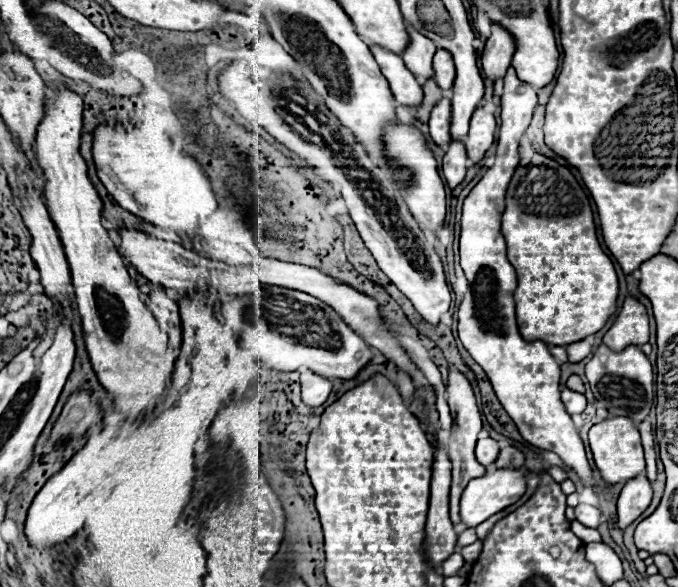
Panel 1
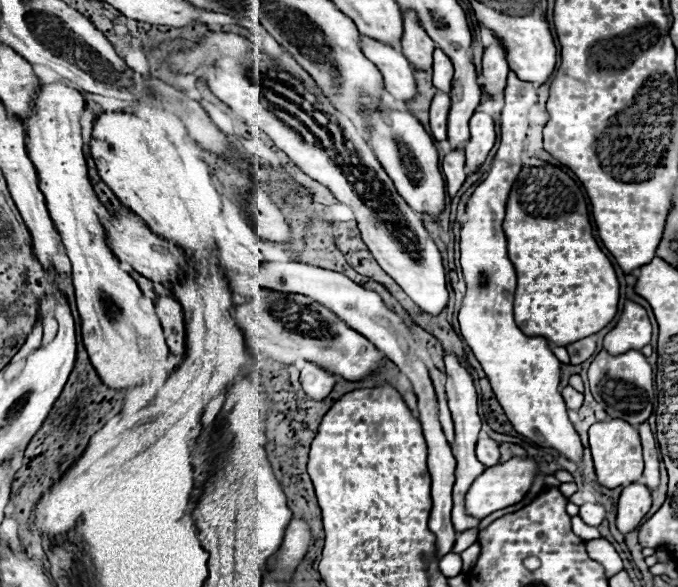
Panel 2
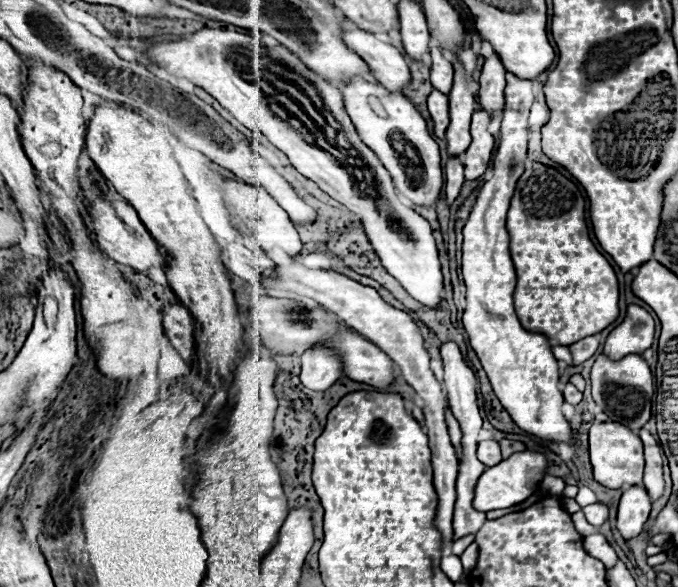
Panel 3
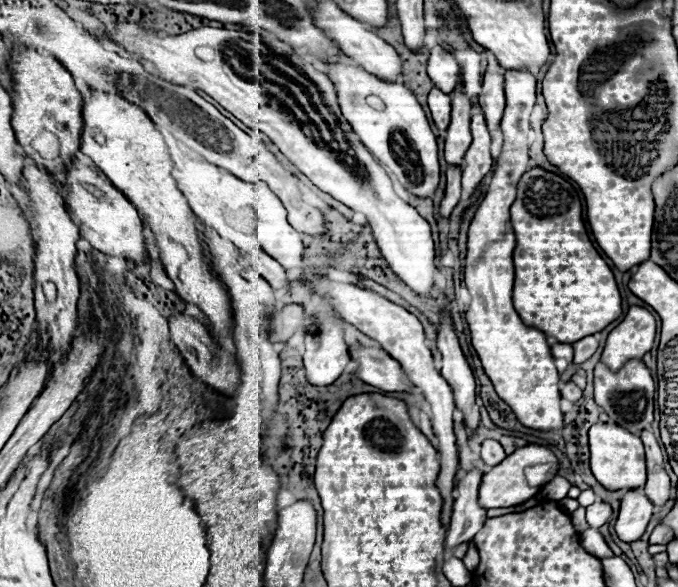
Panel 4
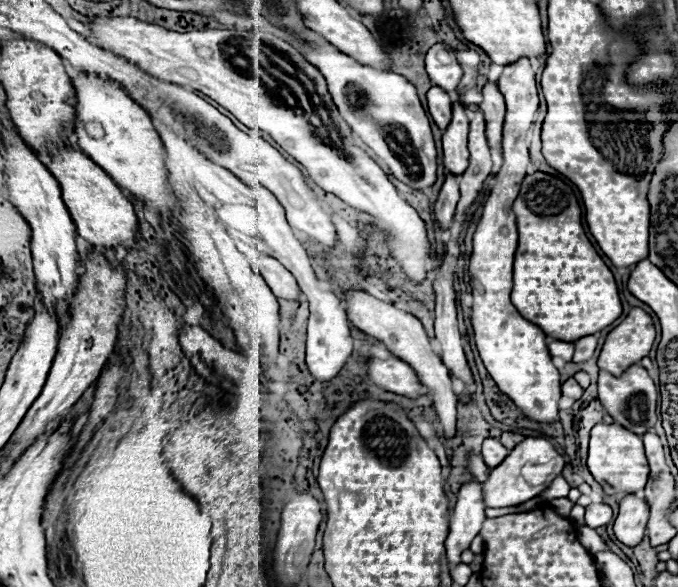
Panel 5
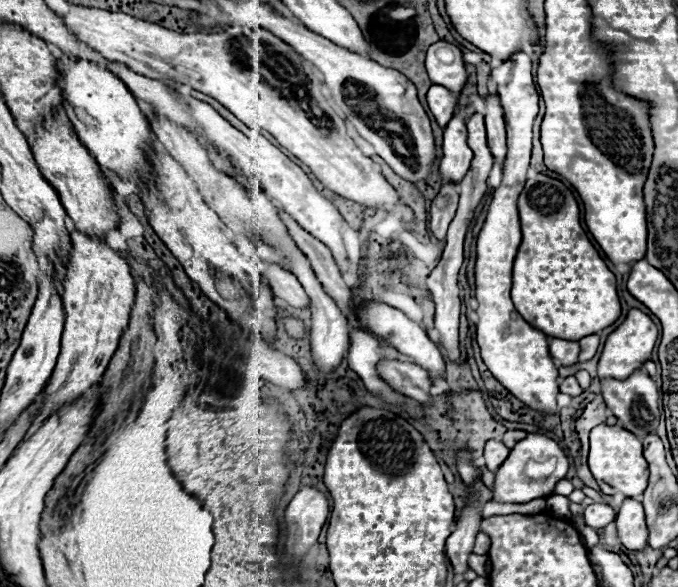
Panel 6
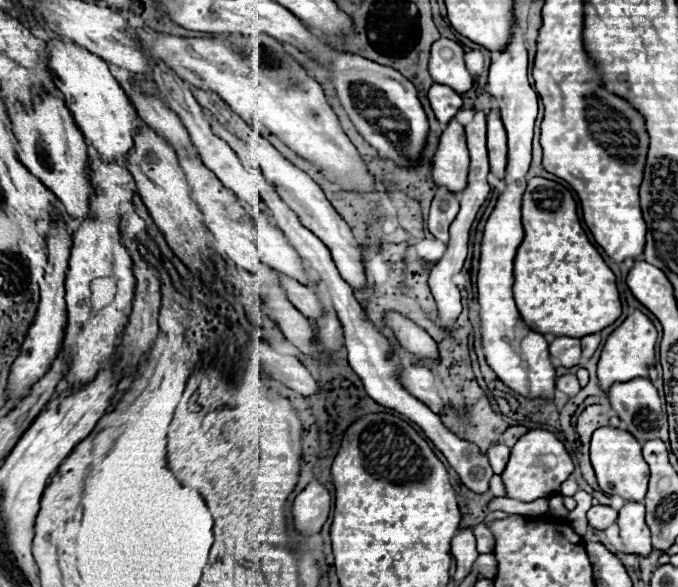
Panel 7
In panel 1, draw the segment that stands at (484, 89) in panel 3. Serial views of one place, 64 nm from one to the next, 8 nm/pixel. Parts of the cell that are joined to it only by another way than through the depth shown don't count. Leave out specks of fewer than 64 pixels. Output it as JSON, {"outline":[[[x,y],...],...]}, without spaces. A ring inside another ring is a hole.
{"outline":[[[494,24],[492,34],[486,40],[486,46],[484,46],[484,52],[480,58],[484,76],[492,82],[504,78],[506,70],[510,66],[512,54],[514,54],[514,40],[512,40],[510,32],[506,32],[502,26]]]}

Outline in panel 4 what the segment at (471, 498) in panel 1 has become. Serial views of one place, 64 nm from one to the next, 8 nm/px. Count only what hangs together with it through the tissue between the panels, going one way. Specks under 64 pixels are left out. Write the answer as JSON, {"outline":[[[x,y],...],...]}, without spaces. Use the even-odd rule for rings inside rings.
{"outline":[[[526,444],[518,450],[514,450],[510,456],[506,456],[498,466],[490,468],[484,476],[482,476],[482,484],[480,484],[480,494],[478,494],[478,502],[482,508],[490,510],[490,508],[508,508],[508,506],[518,506],[526,500],[530,500],[532,496],[538,494],[540,488],[532,488],[526,484],[524,478],[524,468],[526,466],[536,466],[536,464],[548,464],[554,462],[558,468],[558,458],[554,456],[554,452],[544,446],[544,444]]]}

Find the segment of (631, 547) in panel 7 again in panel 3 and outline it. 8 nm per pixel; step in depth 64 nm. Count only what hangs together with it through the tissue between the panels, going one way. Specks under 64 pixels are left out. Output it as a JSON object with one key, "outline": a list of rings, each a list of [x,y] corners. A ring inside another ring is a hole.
{"outline":[[[632,486],[622,494],[616,526],[624,540],[636,538],[644,530],[650,510],[652,510],[652,500],[644,490],[644,486]]]}

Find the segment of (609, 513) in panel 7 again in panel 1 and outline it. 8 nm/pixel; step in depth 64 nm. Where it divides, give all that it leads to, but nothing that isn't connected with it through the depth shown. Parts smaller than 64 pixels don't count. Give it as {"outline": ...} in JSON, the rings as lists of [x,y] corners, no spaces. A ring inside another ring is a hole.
{"outline":[[[578,504],[576,508],[576,520],[580,520],[588,528],[598,528],[600,524],[600,508],[590,504]]]}

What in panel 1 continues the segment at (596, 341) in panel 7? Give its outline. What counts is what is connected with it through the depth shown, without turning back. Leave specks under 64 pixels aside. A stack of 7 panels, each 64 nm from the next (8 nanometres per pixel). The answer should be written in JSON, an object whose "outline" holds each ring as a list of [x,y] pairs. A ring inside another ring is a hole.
{"outline":[[[580,340],[580,342],[574,342],[574,344],[568,344],[566,346],[566,352],[568,352],[568,360],[570,362],[584,360],[588,354],[592,354],[592,350],[594,350],[594,346],[588,340]]]}

